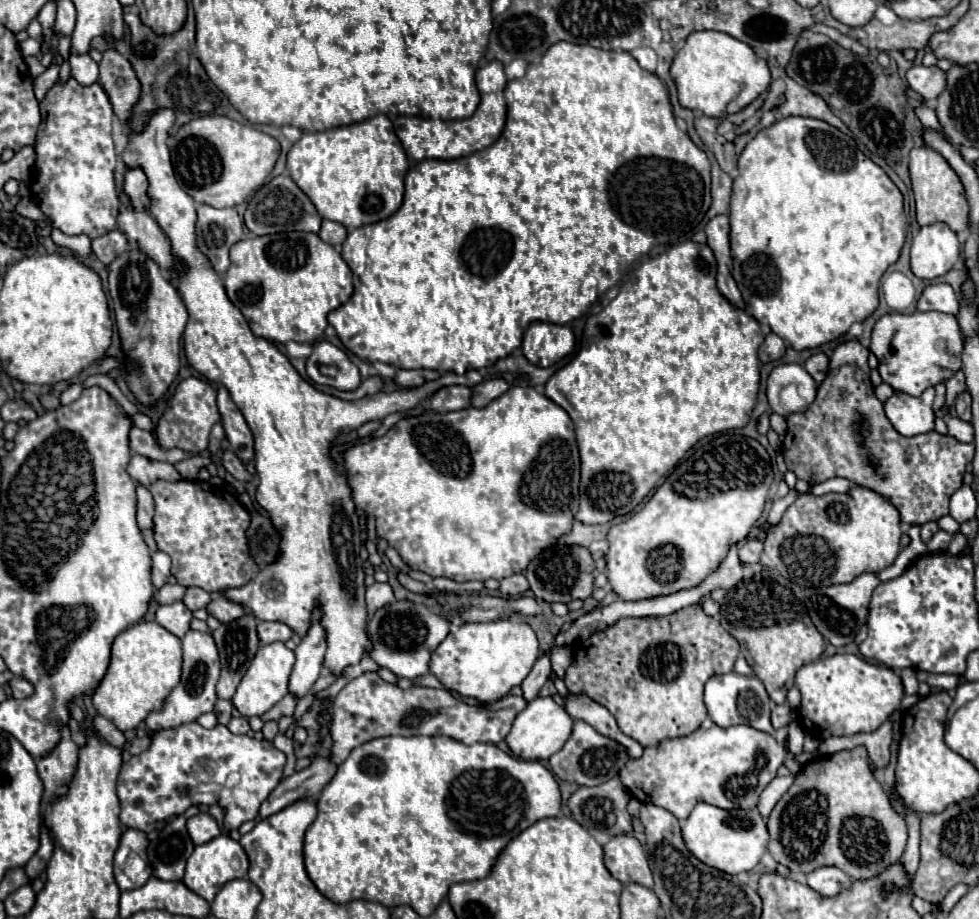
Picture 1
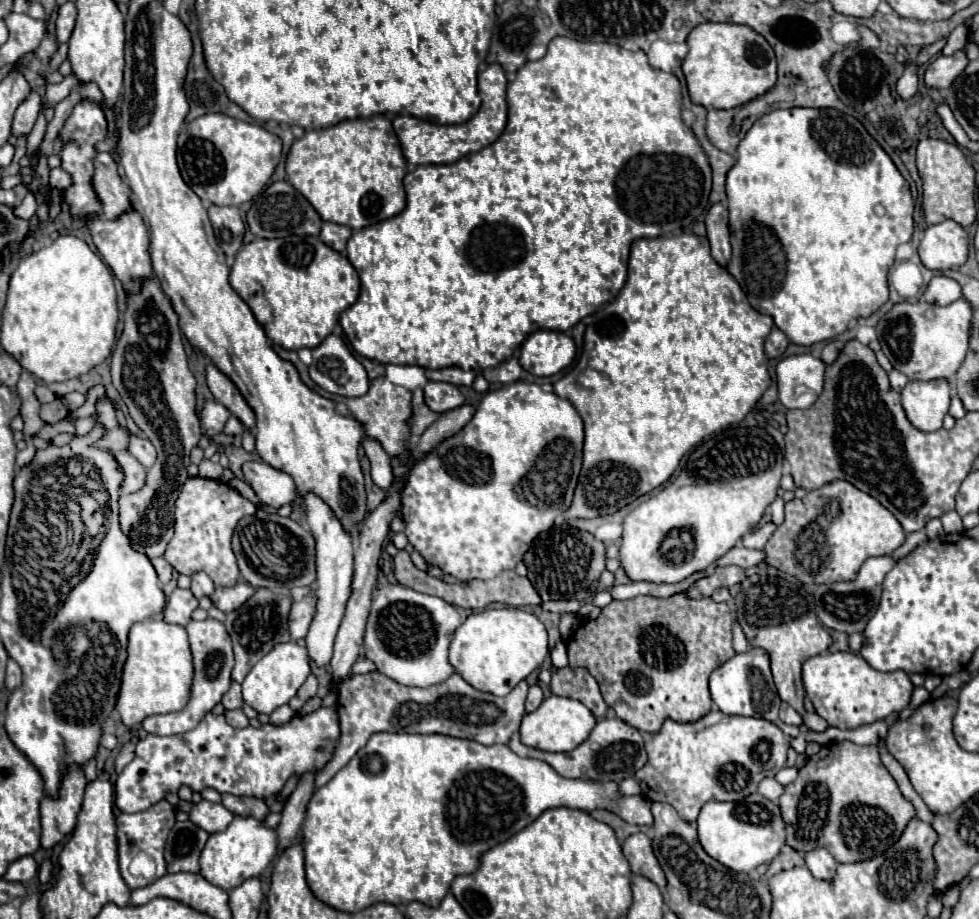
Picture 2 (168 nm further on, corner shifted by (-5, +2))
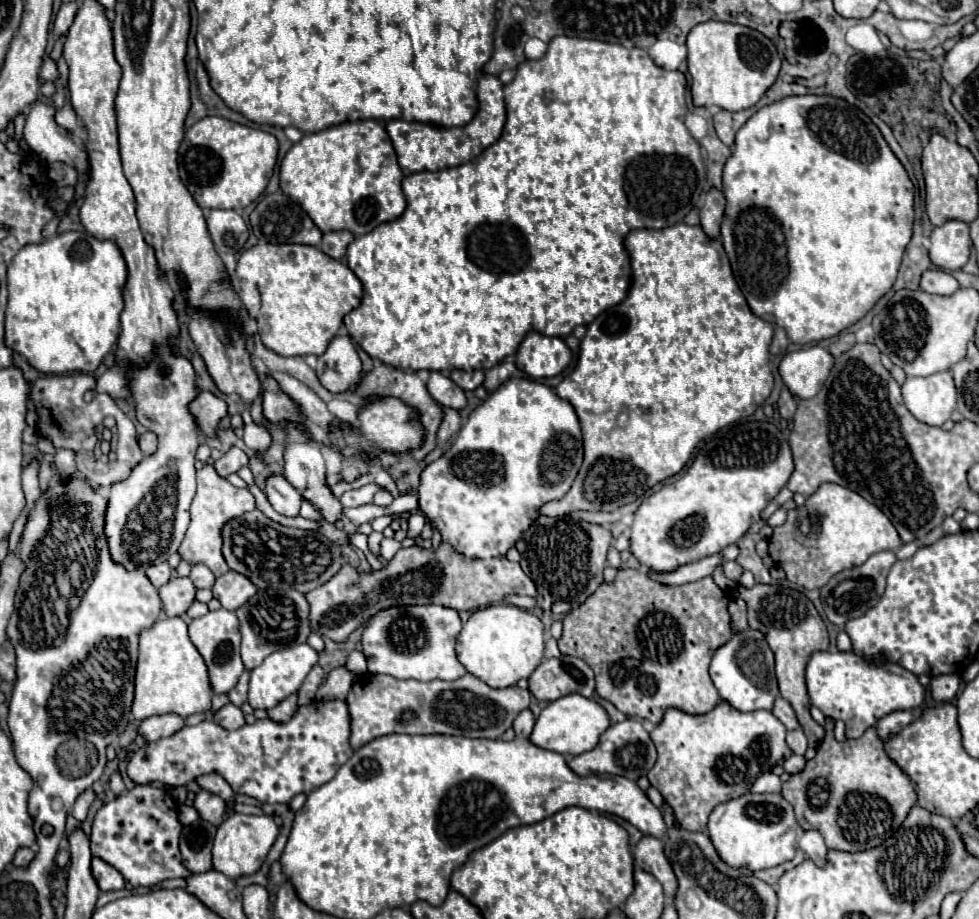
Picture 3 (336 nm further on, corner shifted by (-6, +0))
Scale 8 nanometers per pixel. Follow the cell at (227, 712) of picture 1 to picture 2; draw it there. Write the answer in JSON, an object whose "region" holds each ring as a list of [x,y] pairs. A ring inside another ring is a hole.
{"region":[[[232,682],[230,690],[224,694],[222,698],[222,706],[226,710],[236,710],[236,708],[242,708],[242,694],[240,694],[240,684],[238,682]]]}

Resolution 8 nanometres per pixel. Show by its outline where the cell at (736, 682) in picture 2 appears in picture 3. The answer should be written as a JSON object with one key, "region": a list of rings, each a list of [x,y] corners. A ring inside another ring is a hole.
{"region":[[[753,628],[735,632],[729,642],[725,642],[721,648],[713,652],[709,672],[711,672],[711,680],[715,688],[719,690],[719,696],[727,700],[733,708],[741,712],[773,708],[773,700],[777,698],[779,688],[777,688],[777,678],[775,678],[773,652],[767,646],[763,632],[753,630]]]}

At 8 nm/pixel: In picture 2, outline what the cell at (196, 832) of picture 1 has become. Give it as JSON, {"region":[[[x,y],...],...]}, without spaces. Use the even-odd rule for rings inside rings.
{"region":[[[202,800],[192,808],[190,820],[208,834],[214,834],[214,832],[222,832],[230,824],[230,820],[234,820],[234,814],[226,810],[222,804],[212,804],[208,800]]]}

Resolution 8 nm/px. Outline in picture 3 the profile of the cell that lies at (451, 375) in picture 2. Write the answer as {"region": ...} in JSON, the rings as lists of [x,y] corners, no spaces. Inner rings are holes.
{"region":[[[453,370],[451,372],[451,380],[461,386],[463,390],[475,390],[483,384],[485,380],[485,374],[481,370],[475,370],[473,374],[471,372],[465,372],[465,370]]]}

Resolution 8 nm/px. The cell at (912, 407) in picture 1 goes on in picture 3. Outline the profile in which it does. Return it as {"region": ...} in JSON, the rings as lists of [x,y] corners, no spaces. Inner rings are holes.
{"region":[[[947,370],[927,378],[907,378],[901,390],[907,410],[929,426],[941,426],[957,408],[955,382]]]}

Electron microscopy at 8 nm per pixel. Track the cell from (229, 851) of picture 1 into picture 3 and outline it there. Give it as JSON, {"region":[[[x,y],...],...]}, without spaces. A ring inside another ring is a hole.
{"region":[[[237,812],[229,814],[217,828],[215,846],[213,846],[213,868],[231,880],[235,880],[237,876],[255,874],[265,862],[265,856],[273,846],[277,834],[279,834],[279,828],[275,820],[267,814],[261,814],[261,816],[237,814]]]}

